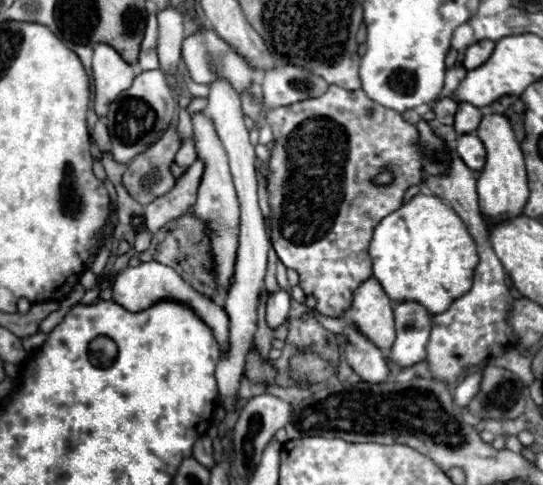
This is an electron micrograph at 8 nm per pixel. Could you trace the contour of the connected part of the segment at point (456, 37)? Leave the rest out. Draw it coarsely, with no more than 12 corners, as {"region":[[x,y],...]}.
{"region":[[468,21],[456,28],[451,43],[462,64],[466,49],[477,42]]}

